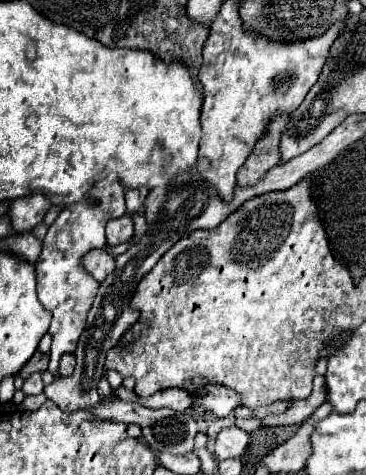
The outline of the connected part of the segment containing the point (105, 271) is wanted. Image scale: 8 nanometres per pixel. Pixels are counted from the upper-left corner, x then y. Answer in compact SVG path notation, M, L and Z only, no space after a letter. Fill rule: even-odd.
M107 248L103 250L91 250L83 256L81 260L83 268L97 280L97 282L103 282L115 268L115 258L107 252Z

